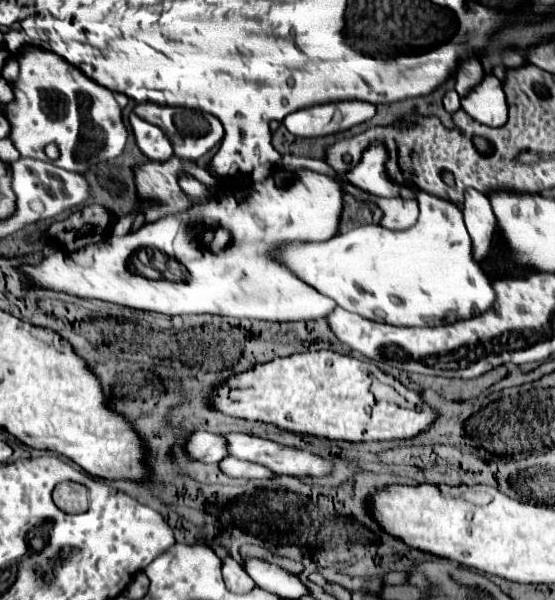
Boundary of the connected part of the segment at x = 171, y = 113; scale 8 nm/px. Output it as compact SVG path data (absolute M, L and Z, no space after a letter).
M142 103L134 107L134 113L138 117L142 117L144 121L150 121L158 127L162 127L166 131L166 135L170 137L172 145L174 145L174 155L196 161L198 157L202 157L204 153L208 153L214 145L218 145L224 137L224 127L220 123L218 117L214 117L212 113L204 113L204 111L194 111L194 109L184 109L184 107L166 107L166 105L154 105L154 103Z

